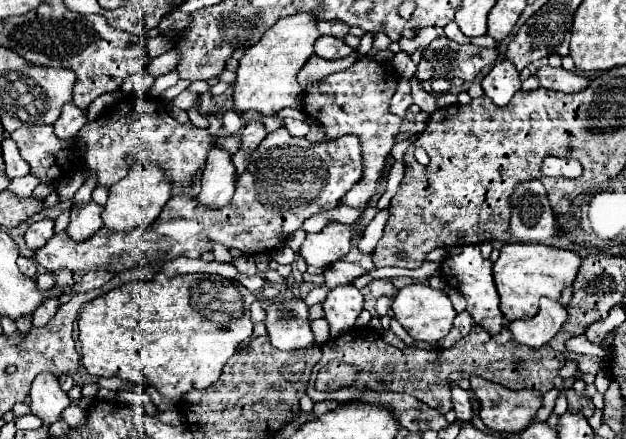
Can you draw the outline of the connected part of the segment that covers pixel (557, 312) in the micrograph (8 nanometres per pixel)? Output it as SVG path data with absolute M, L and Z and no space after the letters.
M542 298L536 318L514 320L508 324L508 330L510 334L514 334L514 340L518 344L540 348L550 342L550 338L562 328L564 322L566 322L566 308L560 302Z

